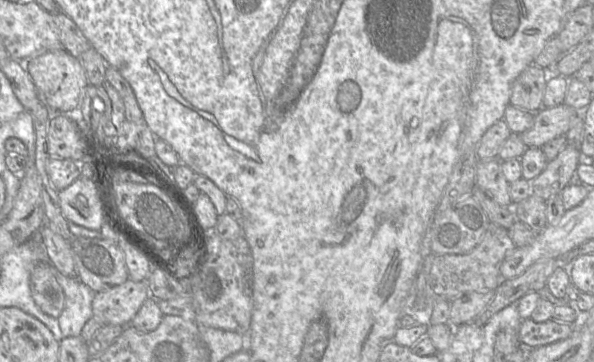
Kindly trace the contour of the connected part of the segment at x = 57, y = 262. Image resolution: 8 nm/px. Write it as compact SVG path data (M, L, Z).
M43 225L39 233L46 255L55 269L67 277L76 277L75 262L71 242L52 231L47 225Z

